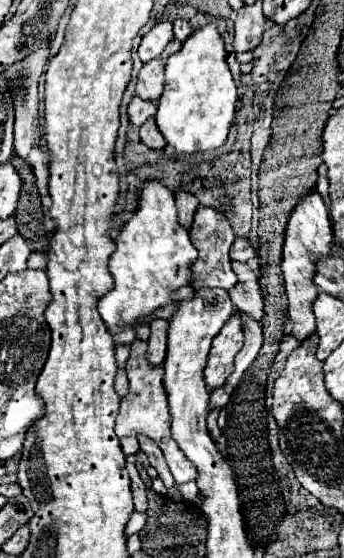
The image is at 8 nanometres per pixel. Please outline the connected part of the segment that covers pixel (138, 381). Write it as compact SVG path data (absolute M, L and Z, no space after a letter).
M136 339L130 347L130 359L126 363L126 371L128 371L128 381L130 381L130 393L122 399L120 403L120 411L116 417L114 431L119 439L142 433L146 437L150 437L152 441L156 441L156 445L162 449L166 463L172 471L172 477L176 481L176 485L188 483L196 479L196 471L192 471L192 463L188 463L188 459L184 459L184 453L176 447L176 441L170 435L170 415L168 415L168 401L164 395L164 385L162 385L162 375L164 375L164 367L152 367L146 361L146 343L142 343L140 339Z

